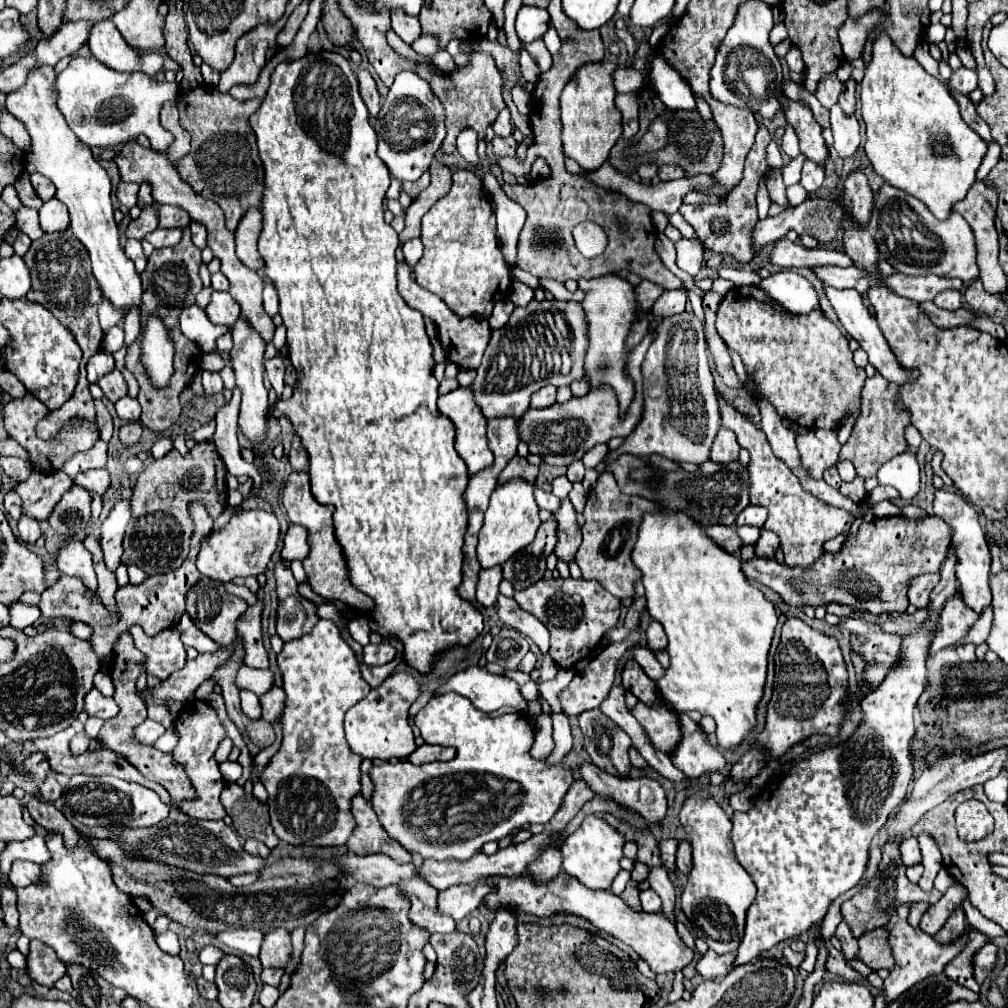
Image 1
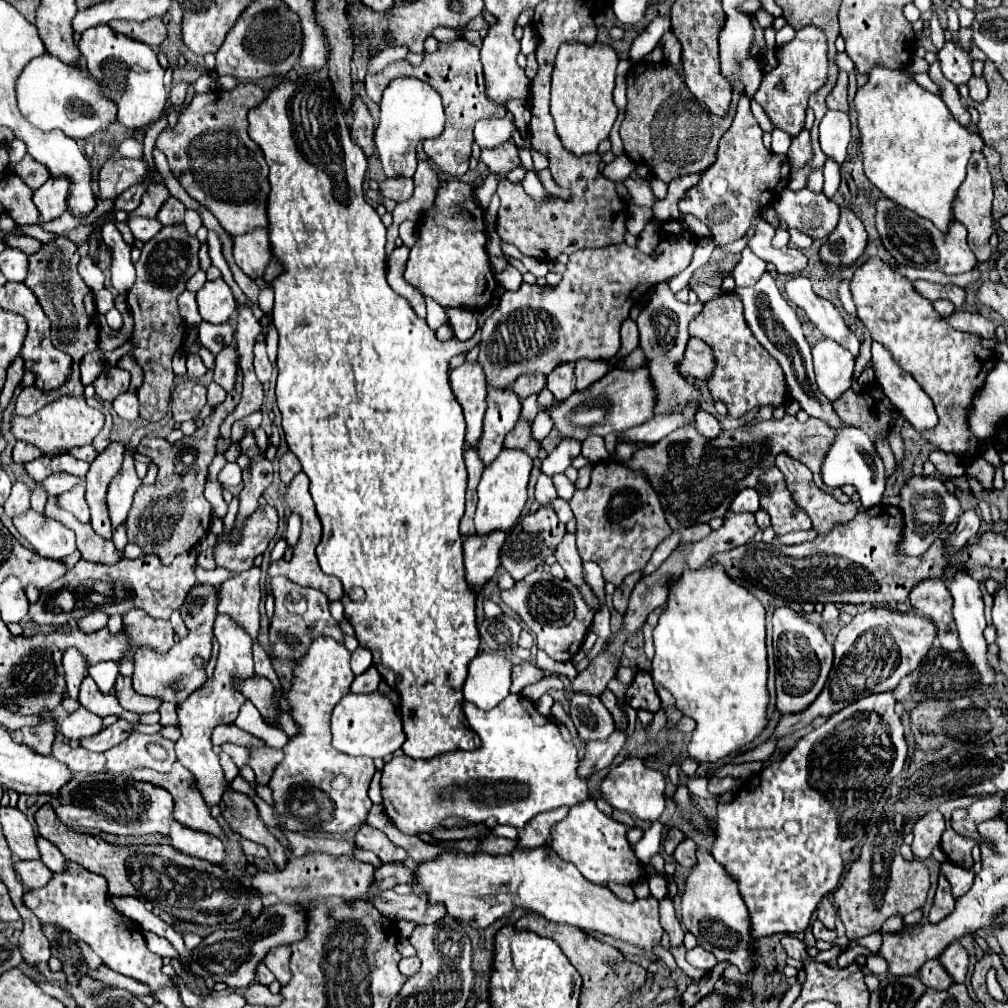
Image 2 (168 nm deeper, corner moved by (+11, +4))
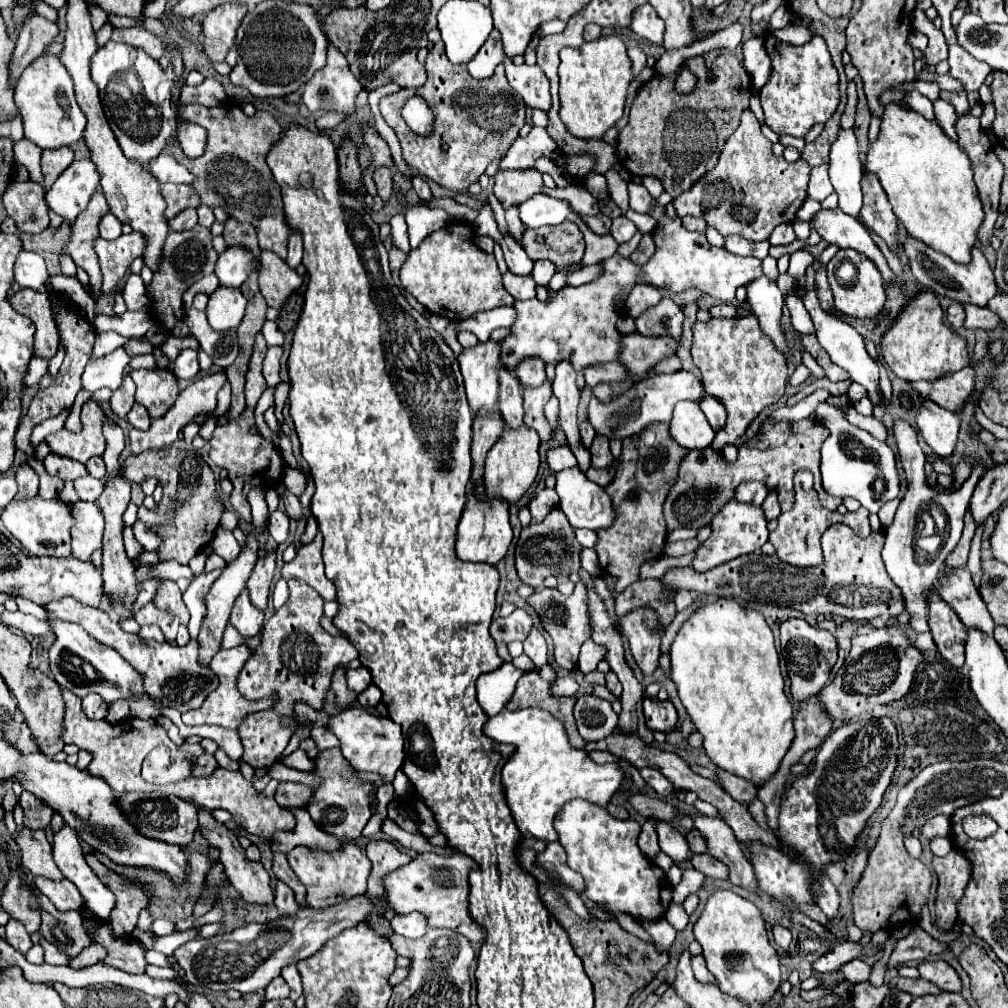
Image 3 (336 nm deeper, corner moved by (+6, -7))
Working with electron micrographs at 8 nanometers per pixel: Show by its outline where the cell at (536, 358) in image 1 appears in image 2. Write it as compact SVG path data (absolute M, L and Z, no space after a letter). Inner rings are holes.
M670 220L660 226L660 244L656 246L654 254L642 254L626 244L578 250L570 256L558 288L522 284L516 292L504 292L492 316L486 318L482 326L482 340L478 344L478 364L486 374L488 388L508 390L514 386L514 378L522 374L550 374L554 366L560 366L562 362L576 362L578 358L610 360L620 348L620 324L628 318L634 300L638 300L658 282L680 274L690 264L694 246L696 238L678 220Z

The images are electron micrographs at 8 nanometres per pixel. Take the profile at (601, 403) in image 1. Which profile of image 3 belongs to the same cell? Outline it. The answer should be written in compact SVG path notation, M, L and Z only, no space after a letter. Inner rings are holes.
M675 371L675 373L663 373L663 375L653 375L651 379L639 383L625 395L619 395L611 399L609 403L599 403L595 397L589 403L589 421L593 423L595 431L599 435L607 435L609 439L625 439L629 435L639 433L645 425L655 423L655 421L671 421L673 407L679 399L687 401L697 401L705 393L703 383L699 377L695 377L691 371Z

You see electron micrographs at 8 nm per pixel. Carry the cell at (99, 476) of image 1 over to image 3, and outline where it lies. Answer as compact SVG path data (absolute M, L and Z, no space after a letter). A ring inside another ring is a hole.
M49 453L45 457L45 467L51 475L57 475L61 477L63 481L69 481L69 479L79 479L79 477L85 477L87 475L87 469L83 463L79 461L71 461L69 457L59 457L55 453Z

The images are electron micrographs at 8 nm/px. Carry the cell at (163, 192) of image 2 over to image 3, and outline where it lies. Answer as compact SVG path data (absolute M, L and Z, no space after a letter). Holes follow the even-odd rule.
M163 183L161 185L161 193L167 201L167 209L165 209L165 215L171 219L175 217L177 213L181 213L183 209L187 209L189 205L191 207L199 207L201 201L199 201L199 195L195 195L195 191L191 189L191 185L175 185L175 183Z

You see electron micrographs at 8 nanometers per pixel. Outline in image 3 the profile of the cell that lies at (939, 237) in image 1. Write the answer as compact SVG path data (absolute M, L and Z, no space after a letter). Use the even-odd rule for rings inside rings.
M909 237L907 243L905 243L905 251L909 255L909 263L911 263L911 271L913 275L917 277L917 281L935 291L937 295L941 297L949 297L953 301L959 301L963 305L971 303L971 305L977 305L977 307L987 307L989 299L997 295L997 283L995 283L995 277L993 277L993 269L989 267L985 255L975 247L973 249L973 261L969 265L959 265L955 261L951 261L949 257L933 251L931 247L919 243L917 239Z

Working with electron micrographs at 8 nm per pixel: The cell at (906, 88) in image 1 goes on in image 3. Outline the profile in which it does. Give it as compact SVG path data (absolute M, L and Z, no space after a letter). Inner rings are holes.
M889 103L881 119L879 139L869 145L869 151L865 157L865 169L879 177L889 197L895 217L903 223L903 227L907 229L911 237L951 257L955 263L971 261L971 249L979 243L977 233L979 233L979 225L983 225L985 213L983 213L983 207L981 207L981 201L973 183L973 171L971 171L971 163L967 155L959 149L955 141L951 141L943 133L937 121L927 121L917 111L903 109L897 103Z

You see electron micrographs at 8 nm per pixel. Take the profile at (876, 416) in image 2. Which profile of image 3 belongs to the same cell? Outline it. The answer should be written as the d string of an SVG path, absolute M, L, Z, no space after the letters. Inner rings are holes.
M803 419L803 421L781 421L781 423L767 423L763 429L761 439L747 441L739 447L739 459L735 463L727 463L723 457L715 455L715 451L703 449L703 451L689 451L687 459L679 467L679 479L669 491L669 503L665 503L665 519L667 519L667 531L673 531L677 527L705 527L711 523L711 519L719 513L719 509L735 495L735 489L741 481L757 479L767 481L767 489L777 489L781 509L787 511L793 507L793 475L797 469L809 469L815 475L815 487L819 491L819 497L827 509L835 511L837 505L841 505L841 499L835 499L833 495L825 493L821 487L821 473L819 473L819 449L827 437L827 427L821 425L821 421L815 419Z

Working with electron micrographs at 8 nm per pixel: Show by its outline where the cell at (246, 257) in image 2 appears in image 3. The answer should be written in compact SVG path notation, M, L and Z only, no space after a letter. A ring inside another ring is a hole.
M261 251L261 263L263 263L263 269L259 271L261 293L267 299L267 305L279 311L289 299L289 295L301 287L303 279L297 275L295 269L291 269L281 257L277 257L271 251Z

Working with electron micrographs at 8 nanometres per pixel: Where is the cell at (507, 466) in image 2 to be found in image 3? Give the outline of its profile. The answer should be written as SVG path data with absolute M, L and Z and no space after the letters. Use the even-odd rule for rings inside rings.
M525 425L519 429L505 427L503 435L491 447L487 461L485 461L485 483L487 483L487 493L491 497L503 497L509 503L515 503L535 481L537 469L539 469L539 435L535 429L527 429Z

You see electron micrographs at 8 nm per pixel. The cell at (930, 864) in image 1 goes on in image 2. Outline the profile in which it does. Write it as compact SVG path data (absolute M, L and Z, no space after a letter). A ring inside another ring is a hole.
M928 812L914 824L914 842L912 852L914 858L926 860L932 856L934 846L940 842L940 836L944 832L944 818L940 812Z

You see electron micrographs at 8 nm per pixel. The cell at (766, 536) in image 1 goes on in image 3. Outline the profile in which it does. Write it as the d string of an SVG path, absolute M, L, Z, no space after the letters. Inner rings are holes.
M771 491L765 501L763 501L763 511L765 511L765 517L767 521L771 519L777 519L781 515L781 509L779 509L779 497L775 497L775 491Z

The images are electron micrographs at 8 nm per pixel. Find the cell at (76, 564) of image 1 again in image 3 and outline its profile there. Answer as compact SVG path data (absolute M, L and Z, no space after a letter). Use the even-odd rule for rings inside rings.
M39 495L29 499L13 499L1 513L3 525L9 533L31 553L37 557L71 557L71 525L73 525L73 509L71 503L55 499L41 499Z

